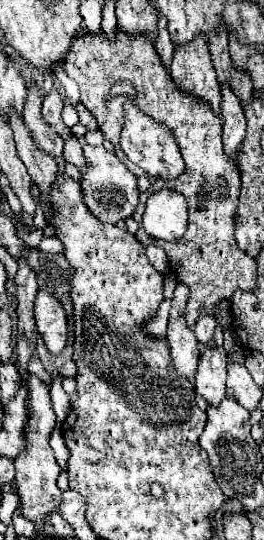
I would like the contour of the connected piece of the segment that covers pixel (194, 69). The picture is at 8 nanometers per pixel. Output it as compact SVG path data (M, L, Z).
M196 34L188 44L174 48L170 74L178 88L208 102L218 112L218 80L212 66L206 34Z

